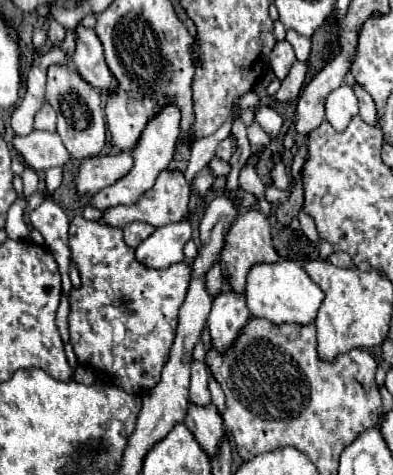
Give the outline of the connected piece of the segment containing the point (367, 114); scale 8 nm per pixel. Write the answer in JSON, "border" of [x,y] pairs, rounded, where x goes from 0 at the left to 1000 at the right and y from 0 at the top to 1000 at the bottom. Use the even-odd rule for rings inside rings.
{"border":[[[898,179],[898,192],[913,208],[913,242],[919,251],[929,251],[929,259],[939,263],[959,263],[959,229],[954,229],[954,217],[944,208],[944,200],[919,183],[919,179]]]}

